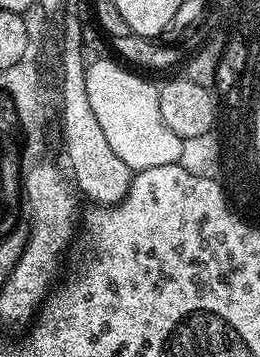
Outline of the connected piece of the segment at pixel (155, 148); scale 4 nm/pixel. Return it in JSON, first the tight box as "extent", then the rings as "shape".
{"extent":[85,59,185,172],"shape":[[[91,59],[86,64],[85,77],[89,104],[110,149],[132,172],[180,162],[184,158],[185,143],[173,133],[173,129],[169,129],[169,125],[165,125],[165,121],[161,121],[156,84],[150,78],[147,78],[150,81],[142,79],[139,73],[128,69],[122,62],[111,59]]]}

